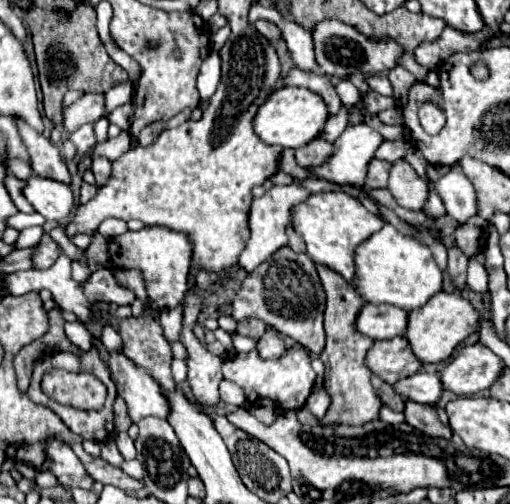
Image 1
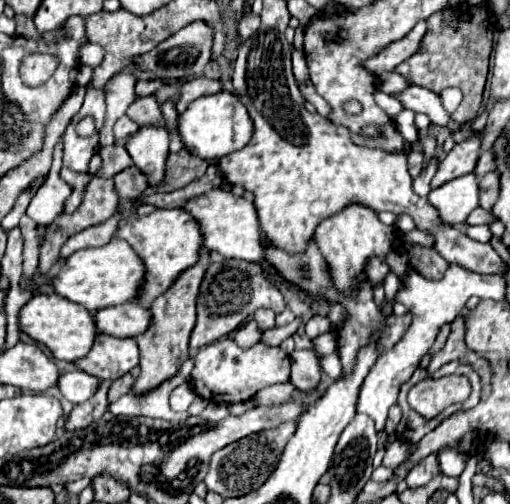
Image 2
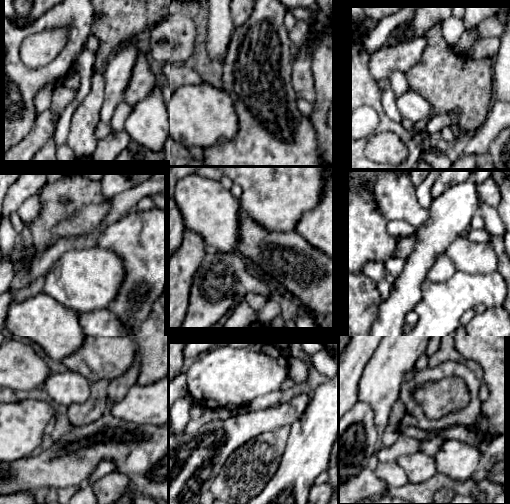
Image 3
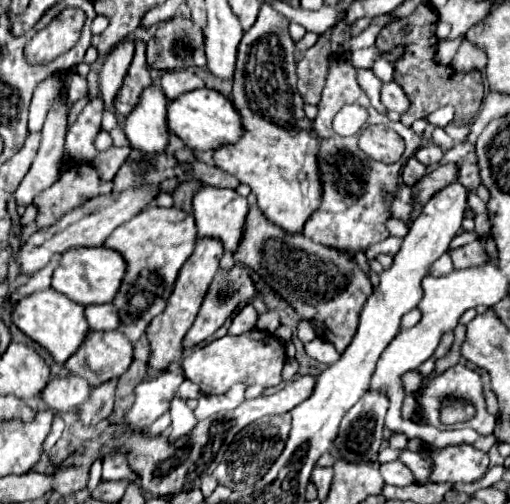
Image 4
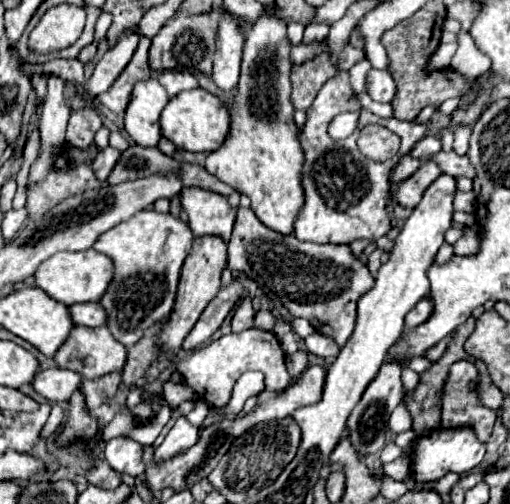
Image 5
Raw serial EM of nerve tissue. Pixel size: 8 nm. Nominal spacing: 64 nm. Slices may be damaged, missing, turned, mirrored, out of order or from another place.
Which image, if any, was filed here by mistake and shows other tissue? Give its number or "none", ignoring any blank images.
none

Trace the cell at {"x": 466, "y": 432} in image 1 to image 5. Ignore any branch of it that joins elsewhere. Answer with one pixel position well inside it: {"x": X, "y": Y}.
{"x": 20, "y": 431}

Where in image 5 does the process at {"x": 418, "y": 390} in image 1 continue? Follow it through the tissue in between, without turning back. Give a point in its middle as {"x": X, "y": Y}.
{"x": 55, "y": 385}

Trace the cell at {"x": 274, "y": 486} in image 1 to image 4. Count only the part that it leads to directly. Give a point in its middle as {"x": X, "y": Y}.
{"x": 243, "y": 466}

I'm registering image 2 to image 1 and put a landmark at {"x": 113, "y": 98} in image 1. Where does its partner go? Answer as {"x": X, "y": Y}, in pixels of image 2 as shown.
{"x": 405, "y": 93}

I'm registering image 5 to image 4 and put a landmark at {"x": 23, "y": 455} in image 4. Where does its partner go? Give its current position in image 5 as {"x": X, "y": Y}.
{"x": 30, "y": 436}

